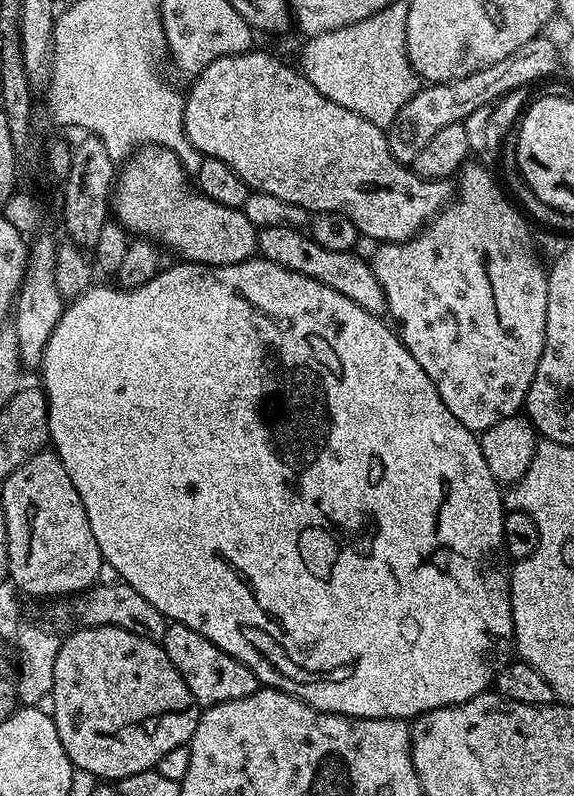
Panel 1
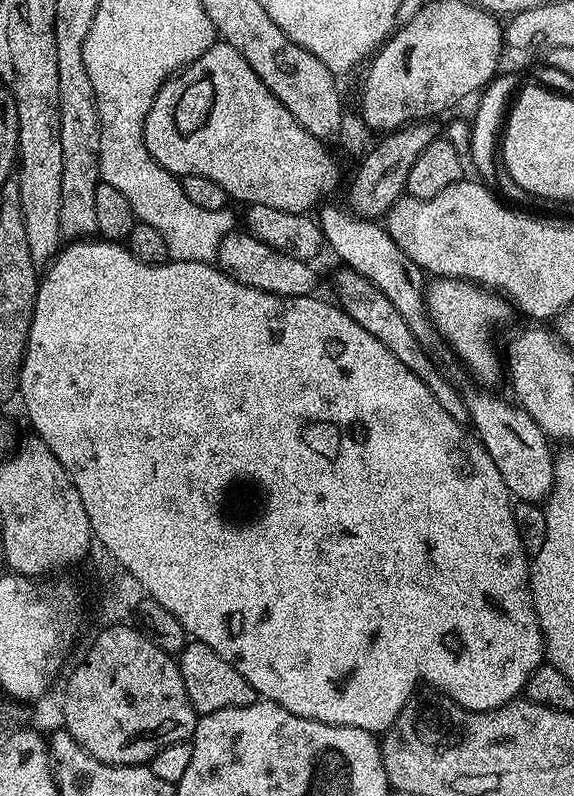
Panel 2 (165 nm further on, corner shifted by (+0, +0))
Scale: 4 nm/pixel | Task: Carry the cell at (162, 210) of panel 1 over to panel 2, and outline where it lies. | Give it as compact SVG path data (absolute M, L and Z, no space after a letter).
M248 230L240 231L232 231L222 242L218 257L220 271L254 290L262 290L275 296L307 296L315 289L312 288L316 284L312 277L313 265L309 261L299 260L289 252L272 248Z

